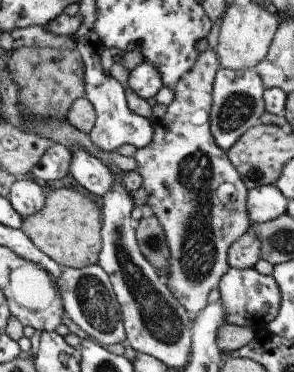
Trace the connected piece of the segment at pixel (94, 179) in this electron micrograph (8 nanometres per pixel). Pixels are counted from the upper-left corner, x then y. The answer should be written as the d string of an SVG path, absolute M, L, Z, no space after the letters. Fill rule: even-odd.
M73 147L70 150L70 174L89 193L102 198L113 187L117 176L104 161L87 153L82 147Z

